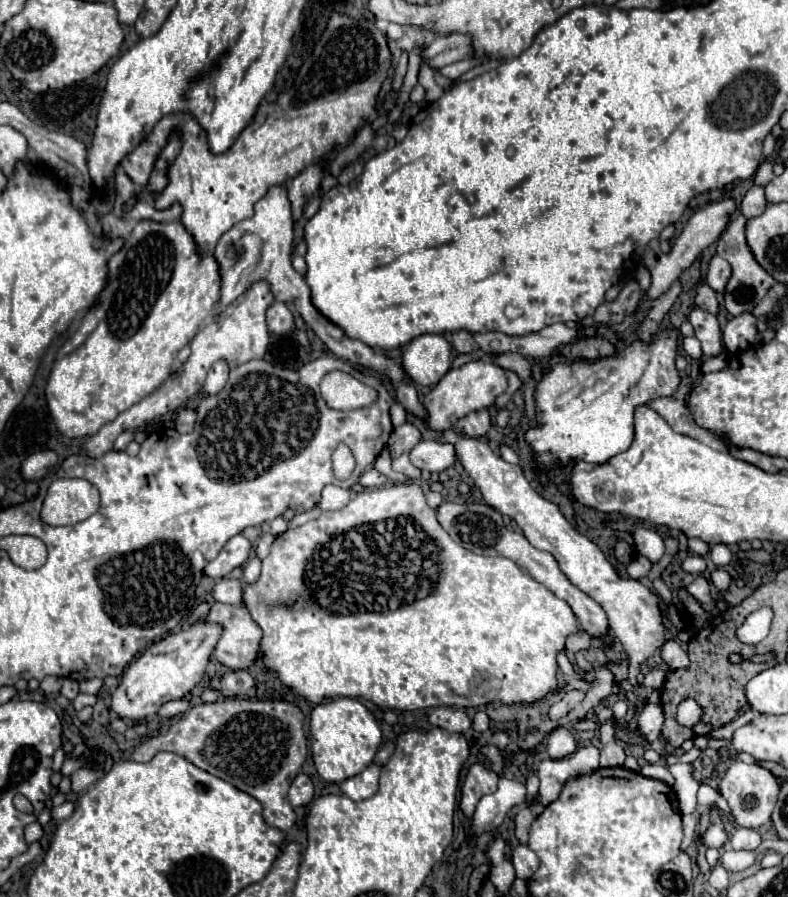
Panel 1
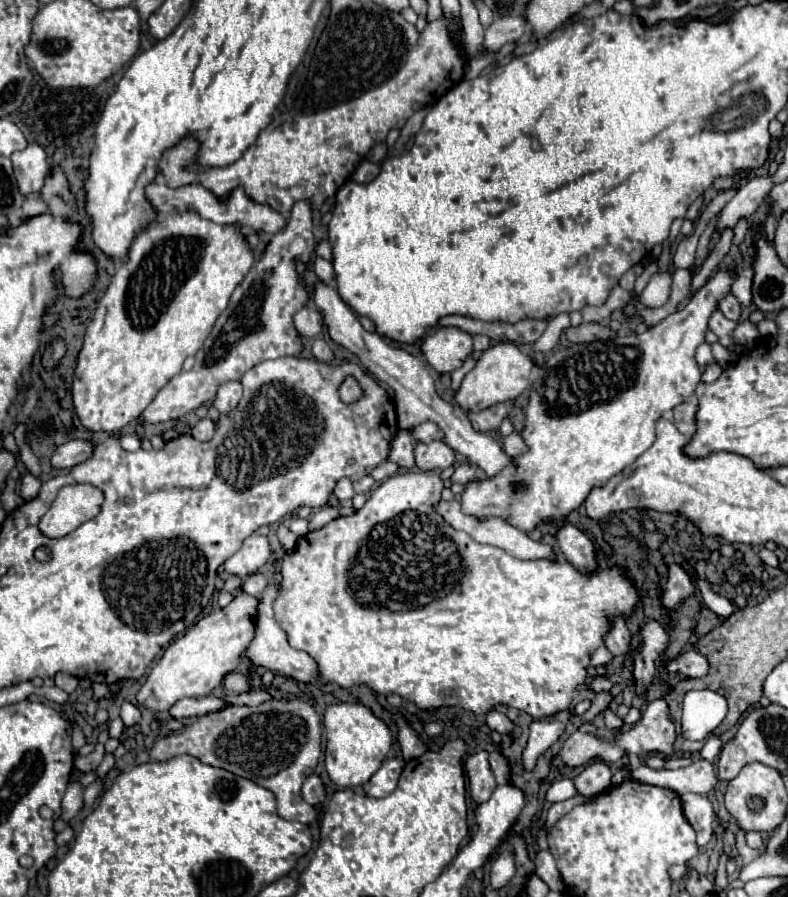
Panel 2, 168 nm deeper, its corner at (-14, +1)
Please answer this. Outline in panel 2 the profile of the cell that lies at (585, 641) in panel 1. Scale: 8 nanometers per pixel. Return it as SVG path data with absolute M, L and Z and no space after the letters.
M599 647L599 649L595 649L593 655L591 655L591 665L593 665L593 667L597 667L597 665L607 665L611 659L613 659L613 655L611 655L605 647Z

